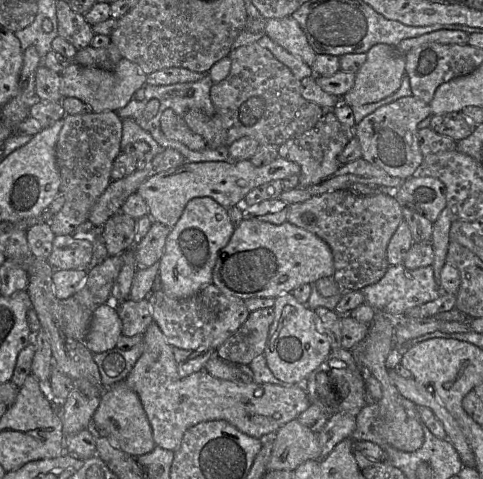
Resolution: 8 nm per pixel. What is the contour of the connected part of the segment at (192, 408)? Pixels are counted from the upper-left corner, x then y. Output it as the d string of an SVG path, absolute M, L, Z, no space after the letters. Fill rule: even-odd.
M153 321L144 333L144 351L125 378L125 383L138 394L141 400L156 446L173 452L179 448L185 432L198 423L224 420L239 431L263 441L274 436L286 423L297 419L311 404L303 384L281 386L271 383L244 383L240 380L220 379L204 370L183 377L179 374L177 366L173 346L166 341L158 324Z

